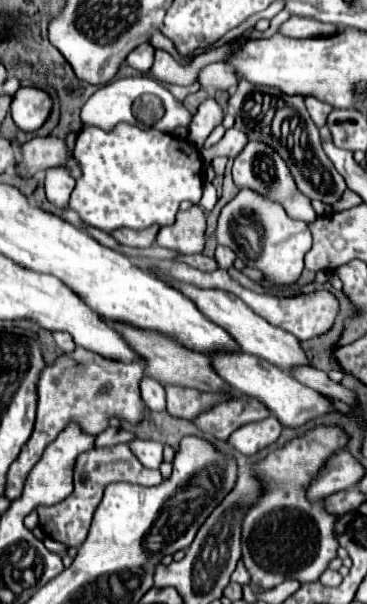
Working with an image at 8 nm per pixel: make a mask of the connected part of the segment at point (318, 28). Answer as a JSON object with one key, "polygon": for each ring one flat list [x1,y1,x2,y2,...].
{"polygon":[[288,18,284,24,280,24,278,32,290,38,312,38,312,36,334,36,338,30,338,26,332,24,322,24,316,20,308,20,308,18]]}

